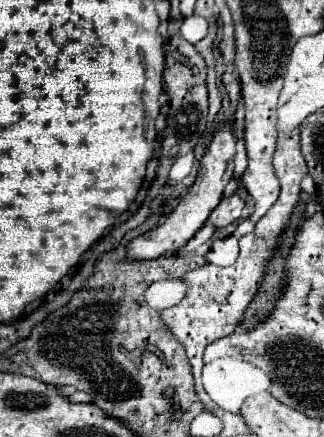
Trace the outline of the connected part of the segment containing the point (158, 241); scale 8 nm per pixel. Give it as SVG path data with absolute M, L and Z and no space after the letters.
M231 123L223 125L213 135L211 145L201 159L199 175L197 175L197 181L193 183L193 187L187 191L187 195L181 199L181 203L167 215L165 221L161 221L149 233L145 233L145 235L141 235L141 237L137 237L129 243L129 249L127 249L129 257L133 257L133 259L157 259L161 255L179 251L203 227L209 213L219 205L225 185L233 179L233 169L235 169L233 159L235 159L235 153L237 153L235 145L237 145L237 137L233 133L233 125Z

